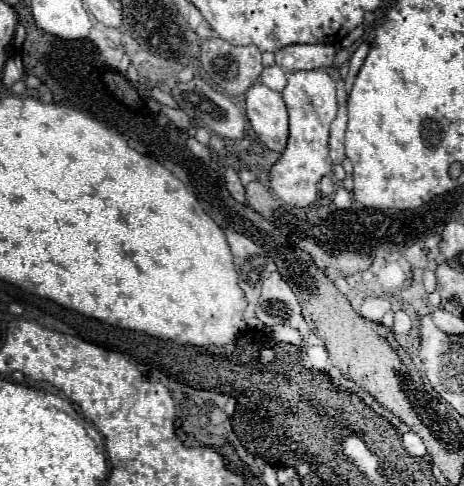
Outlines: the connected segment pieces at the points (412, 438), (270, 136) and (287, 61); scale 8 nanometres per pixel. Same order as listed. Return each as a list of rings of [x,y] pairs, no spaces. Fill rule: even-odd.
[[[408,431],[408,433],[402,435],[402,445],[404,445],[404,449],[410,455],[416,455],[416,457],[422,457],[426,453],[426,447],[424,447],[422,439],[416,433],[412,433],[412,431]]]
[[[260,81],[254,83],[246,91],[246,115],[260,141],[268,149],[282,153],[288,139],[288,113],[282,95]]]
[[[288,45],[276,51],[276,65],[284,67],[286,73],[308,71],[308,69],[326,69],[336,57],[334,45]]]

